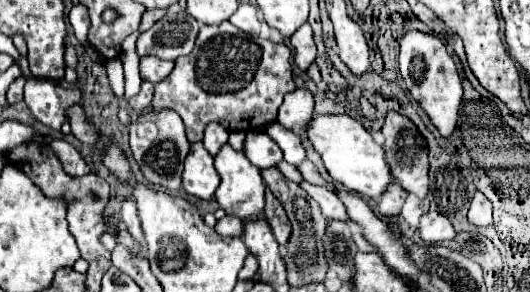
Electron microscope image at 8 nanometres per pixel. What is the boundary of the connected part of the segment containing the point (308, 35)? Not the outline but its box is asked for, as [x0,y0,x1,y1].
[290,24,318,72]

